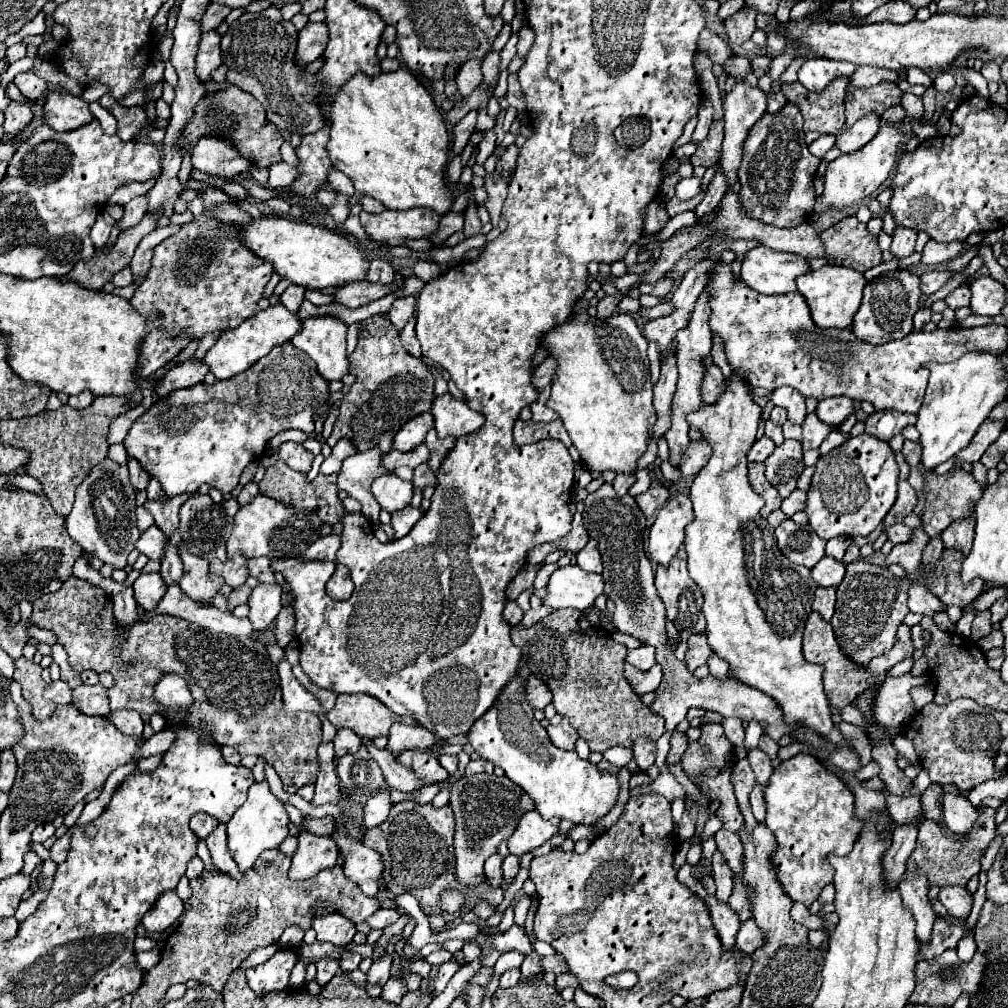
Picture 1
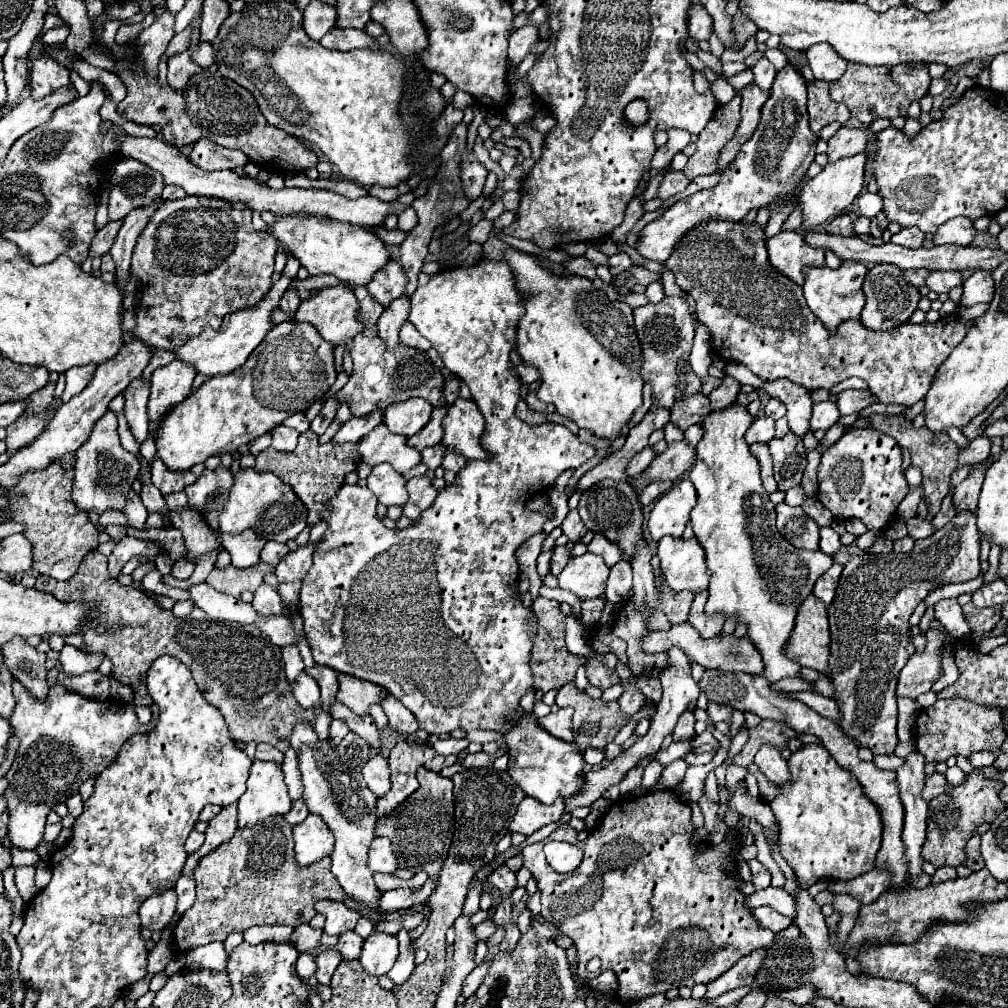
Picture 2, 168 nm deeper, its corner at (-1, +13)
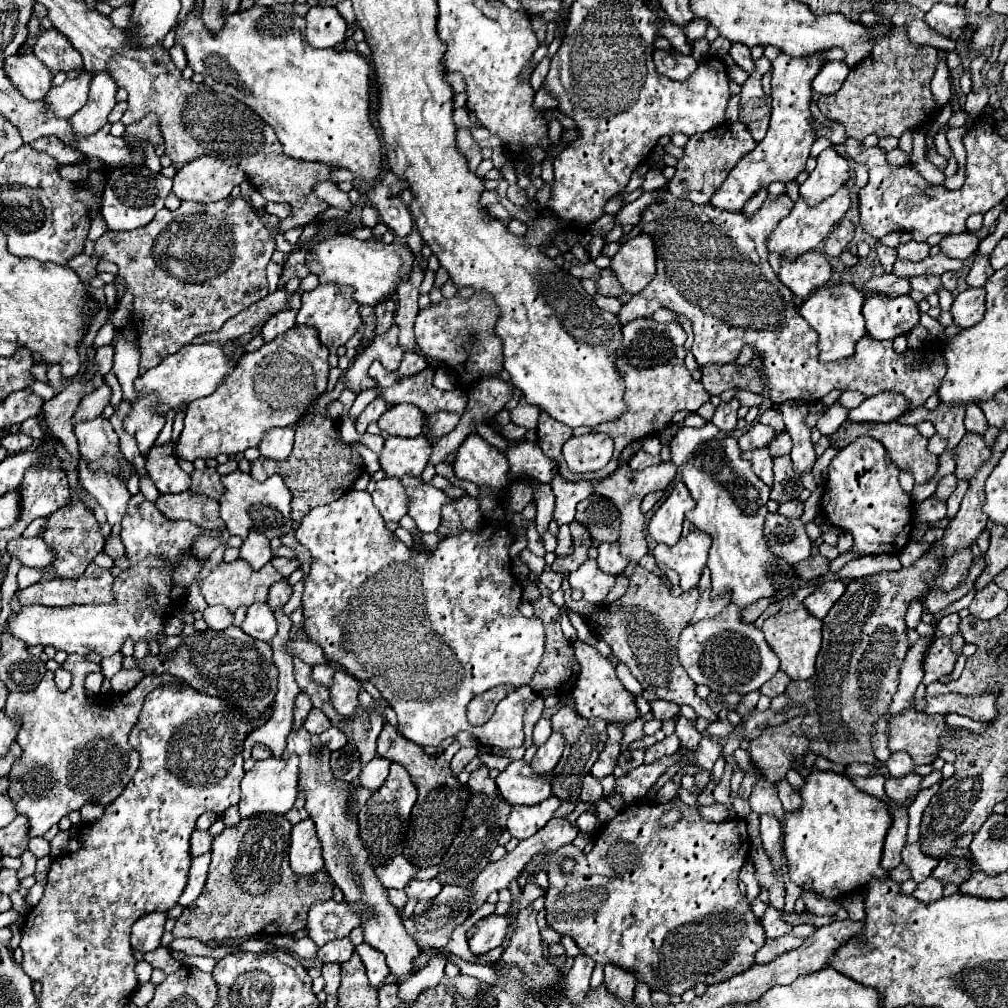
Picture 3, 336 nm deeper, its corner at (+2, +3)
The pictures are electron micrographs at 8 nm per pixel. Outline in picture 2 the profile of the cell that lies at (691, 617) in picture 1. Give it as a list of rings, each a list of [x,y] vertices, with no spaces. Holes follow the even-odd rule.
[[[663,537],[659,541],[661,569],[667,585],[679,591],[701,593],[709,587],[709,571],[703,561],[703,549],[699,549],[695,537],[693,539],[673,539]]]

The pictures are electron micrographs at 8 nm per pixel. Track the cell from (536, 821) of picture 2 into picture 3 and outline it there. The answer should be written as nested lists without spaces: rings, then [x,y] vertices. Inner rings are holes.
[[[548,797],[546,801],[542,801],[538,805],[530,805],[530,807],[526,807],[526,805],[512,807],[506,829],[516,839],[528,839],[534,833],[538,833],[552,819],[552,813],[558,807],[560,807],[560,799],[556,799],[556,797]]]

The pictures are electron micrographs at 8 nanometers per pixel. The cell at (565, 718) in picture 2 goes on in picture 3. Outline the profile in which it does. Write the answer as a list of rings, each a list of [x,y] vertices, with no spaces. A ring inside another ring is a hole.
[[[552,733],[550,739],[538,747],[538,753],[534,755],[530,767],[536,775],[546,775],[554,769],[554,765],[560,761],[560,755],[562,755],[562,749],[564,749],[564,737],[562,735],[556,735]]]

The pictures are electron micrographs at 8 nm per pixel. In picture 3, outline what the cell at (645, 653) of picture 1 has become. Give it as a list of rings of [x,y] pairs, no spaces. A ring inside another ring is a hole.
[[[734,603],[714,619],[702,619],[688,625],[678,641],[678,657],[694,683],[706,685],[718,693],[746,695],[760,689],[780,669],[776,653],[768,647],[764,633],[752,623],[744,623],[740,619],[740,607],[736,611]]]

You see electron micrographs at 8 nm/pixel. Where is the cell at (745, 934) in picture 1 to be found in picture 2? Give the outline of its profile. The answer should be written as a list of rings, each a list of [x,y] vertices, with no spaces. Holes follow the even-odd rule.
[[[757,907],[757,909],[751,909],[753,917],[757,919],[757,923],[765,929],[771,929],[773,933],[779,933],[783,931],[785,927],[791,925],[791,919],[781,915],[779,911],[775,911],[773,907]]]

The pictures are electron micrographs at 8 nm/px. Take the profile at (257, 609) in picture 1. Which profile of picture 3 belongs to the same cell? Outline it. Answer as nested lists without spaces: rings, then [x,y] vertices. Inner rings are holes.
[[[254,603],[248,607],[248,613],[240,625],[240,629],[258,641],[270,641],[276,635],[276,619],[266,603]]]

